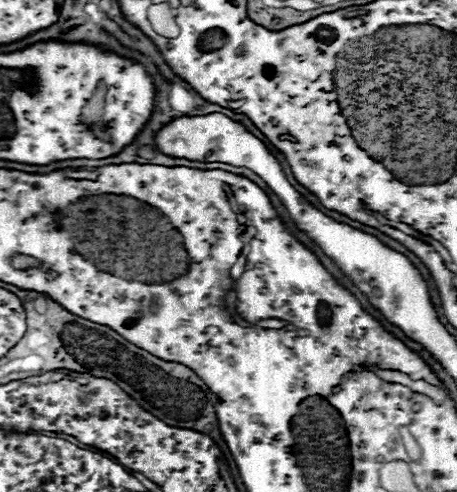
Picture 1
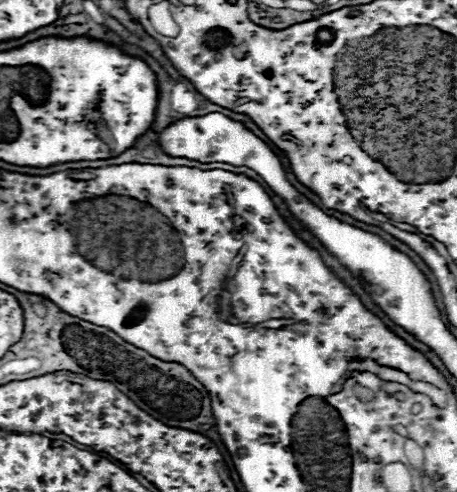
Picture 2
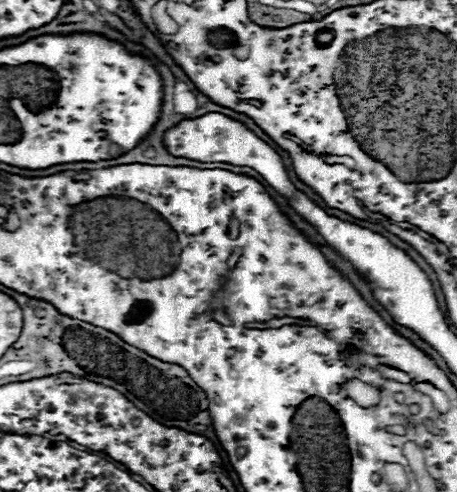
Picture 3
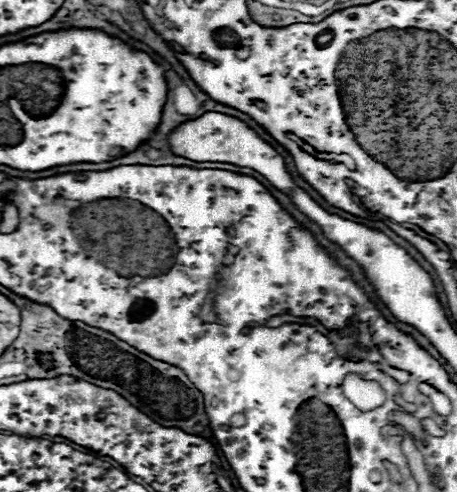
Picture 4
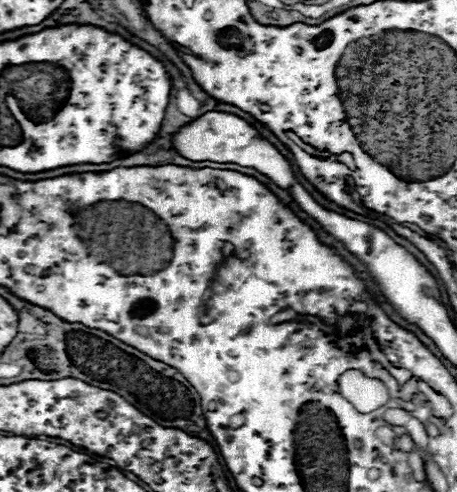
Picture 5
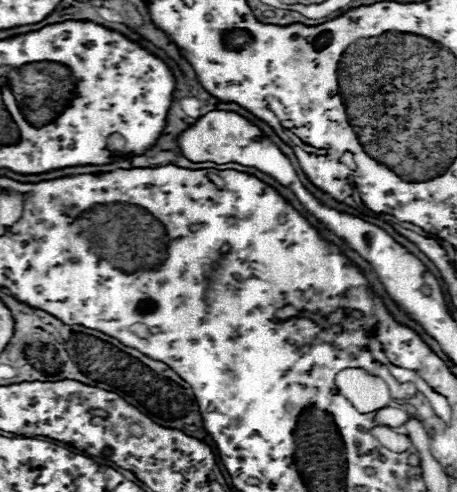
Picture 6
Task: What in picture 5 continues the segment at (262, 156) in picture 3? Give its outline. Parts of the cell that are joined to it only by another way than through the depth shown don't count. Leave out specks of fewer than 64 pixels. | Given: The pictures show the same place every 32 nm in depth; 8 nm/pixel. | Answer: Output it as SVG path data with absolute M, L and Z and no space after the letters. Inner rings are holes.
M206 112L200 118L196 118L194 122L182 126L174 136L172 136L172 146L174 150L192 160L192 162L232 162L232 164L240 164L246 168L254 168L260 174L268 176L276 186L290 190L292 186L296 186L296 178L292 174L290 164L286 162L286 158L264 138L260 138L260 134L256 132L256 128L252 128L248 122L244 122L242 118L234 116L234 114L226 114L226 112Z

